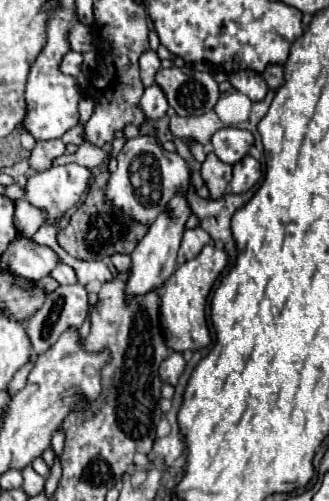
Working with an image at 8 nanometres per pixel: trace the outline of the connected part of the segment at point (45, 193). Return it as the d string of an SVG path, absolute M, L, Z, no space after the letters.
M80 164L54 166L48 172L34 174L26 184L26 200L46 210L46 222L54 224L70 210L90 182L90 170Z

